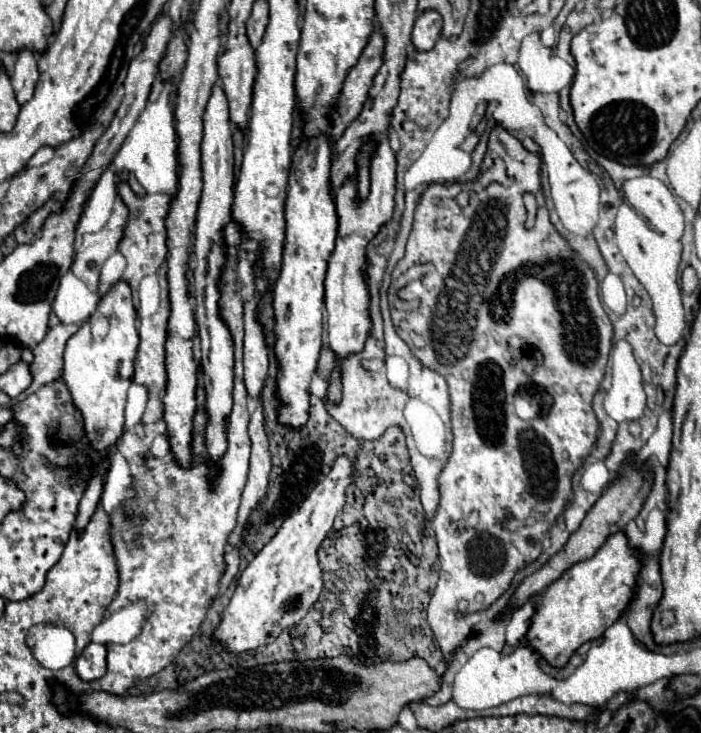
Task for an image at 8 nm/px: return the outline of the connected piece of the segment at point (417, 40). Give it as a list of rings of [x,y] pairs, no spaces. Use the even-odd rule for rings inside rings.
[[[428,9],[418,15],[412,31],[412,43],[418,51],[430,51],[438,41],[442,31],[442,15],[434,9]]]

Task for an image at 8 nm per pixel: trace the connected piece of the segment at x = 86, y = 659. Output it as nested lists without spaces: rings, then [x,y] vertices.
[[[98,643],[86,645],[86,649],[76,659],[76,673],[82,681],[100,679],[106,673],[106,647]]]

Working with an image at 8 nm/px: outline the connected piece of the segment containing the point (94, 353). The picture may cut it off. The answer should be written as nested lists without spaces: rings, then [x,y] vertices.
[[[118,281],[112,289],[100,297],[98,309],[92,317],[82,323],[76,335],[72,335],[66,343],[64,351],[64,381],[72,393],[74,405],[80,409],[84,417],[86,437],[96,453],[100,453],[98,471],[86,483],[82,501],[78,503],[78,515],[74,529],[82,533],[82,529],[90,523],[94,515],[102,489],[104,489],[104,473],[110,467],[112,453],[116,447],[118,437],[124,433],[124,407],[126,407],[126,393],[130,387],[130,379],[134,375],[134,359],[138,351],[138,327],[136,327],[136,311],[132,303],[132,289],[126,281]]]

